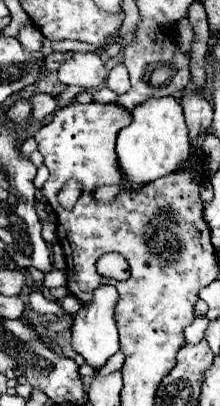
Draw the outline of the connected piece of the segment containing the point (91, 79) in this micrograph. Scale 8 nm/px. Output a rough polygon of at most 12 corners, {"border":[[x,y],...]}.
{"border":[[72,53],[62,61],[64,85],[98,89],[106,69],[94,53]]}

